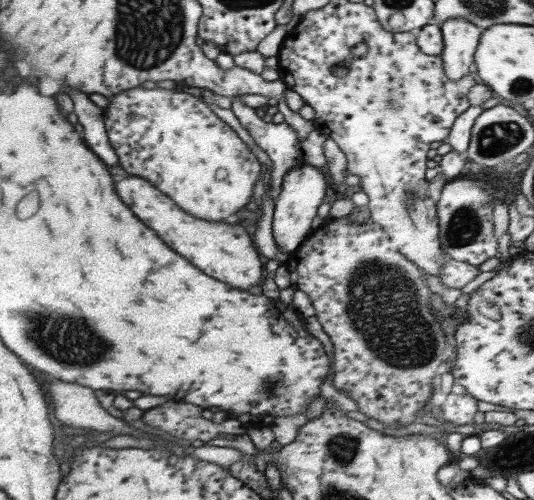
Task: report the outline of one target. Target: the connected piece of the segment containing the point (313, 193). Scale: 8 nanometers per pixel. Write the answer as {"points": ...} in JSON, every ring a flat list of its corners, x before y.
{"points":[[305,162,288,173,284,180,284,191,275,201,273,220,273,232,277,245,284,254,298,251,312,233,312,221,318,216,320,206,324,204,326,189,328,189,328,183,319,167]]}

